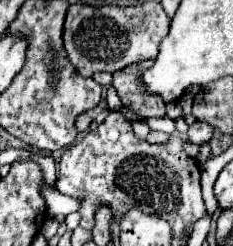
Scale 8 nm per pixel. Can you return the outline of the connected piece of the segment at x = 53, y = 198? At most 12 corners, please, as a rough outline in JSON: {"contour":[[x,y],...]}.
{"contour":[[44,184],[48,212],[68,216],[80,208],[80,200],[62,196]]}

